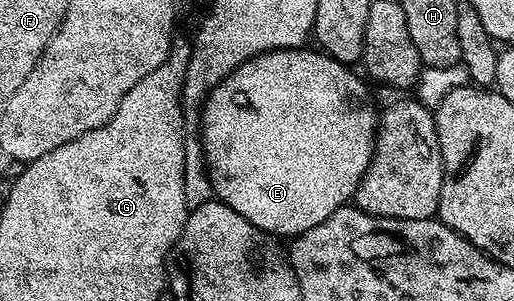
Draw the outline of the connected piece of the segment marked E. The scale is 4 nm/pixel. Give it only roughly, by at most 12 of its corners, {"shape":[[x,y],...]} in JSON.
{"shape":[[266,51],[201,112],[215,198],[276,237],[355,198],[380,112]]}

